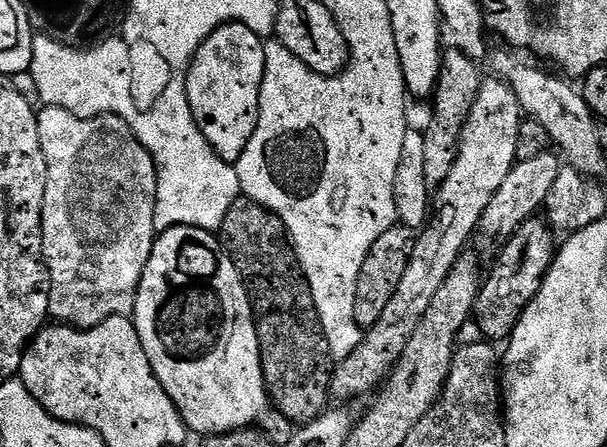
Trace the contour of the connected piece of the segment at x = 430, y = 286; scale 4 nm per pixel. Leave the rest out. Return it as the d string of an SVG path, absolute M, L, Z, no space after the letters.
M501 85L493 87L488 105L484 99L477 100L473 105L460 136L456 162L448 170L448 180L439 190L440 201L444 205L437 207L432 218L427 218L428 230L415 238L408 266L406 271L402 271L402 279L394 295L390 295L390 303L386 303L380 318L367 326L356 350L335 366L330 377L330 393L333 398L340 400L337 402L348 403L344 401L364 397L368 392L371 394L395 369L402 351L406 351L410 335L414 335L418 323L426 315L430 299L434 299L438 287L442 287L454 263L461 260L460 247L465 243L470 229L475 228L476 216L483 212L517 160L516 132L520 129L522 110L514 103L511 92Z

